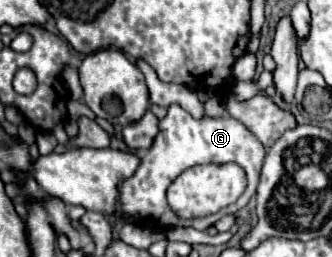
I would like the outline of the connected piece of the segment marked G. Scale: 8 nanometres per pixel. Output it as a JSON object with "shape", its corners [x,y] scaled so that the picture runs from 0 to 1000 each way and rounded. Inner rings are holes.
{"shape":[[[512,412],[506,444],[482,467],[476,482],[482,514],[464,545],[464,560],[422,591],[428,638],[410,661],[410,677],[386,700],[367,708],[367,833],[392,833],[392,840],[428,840],[464,848],[464,872],[476,887],[512,887],[512,879],[578,879],[590,895],[620,895],[633,879],[645,879],[645,864],[657,864],[669,840],[699,833],[723,809],[735,809],[753,778],[753,763],[771,747],[777,724],[777,685],[783,685],[783,654],[795,630],[795,568],[777,553],[777,537],[765,537],[765,521],[753,521],[753,506],[741,506],[741,490],[729,490],[729,475],[717,475],[711,459],[693,451],[669,451],[669,459],[633,459],[633,451],[608,451],[602,467],[590,467],[584,451],[572,451],[560,428],[548,428],[542,412]],[[705,630],[717,646],[735,654],[741,693],[747,693],[747,724],[735,739],[735,755],[723,763],[723,794],[693,794],[687,809],[657,817],[639,840],[608,840],[608,848],[578,848],[578,856],[548,856],[536,848],[518,809],[500,786],[500,732],[566,654],[596,646],[596,638],[687,638]]]}

